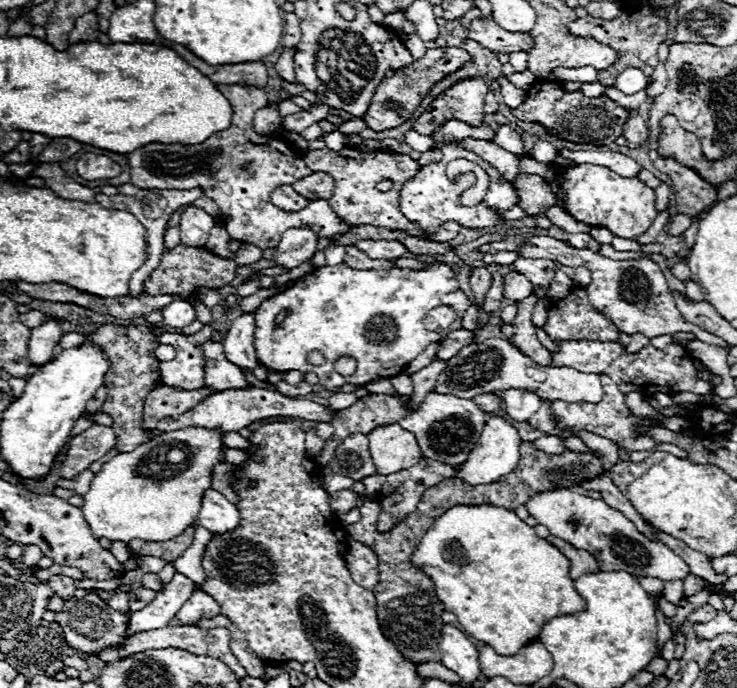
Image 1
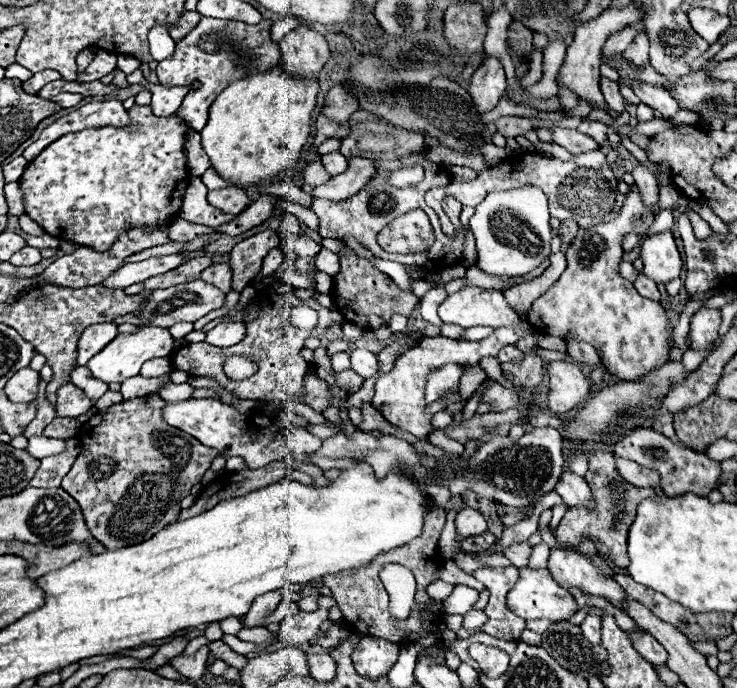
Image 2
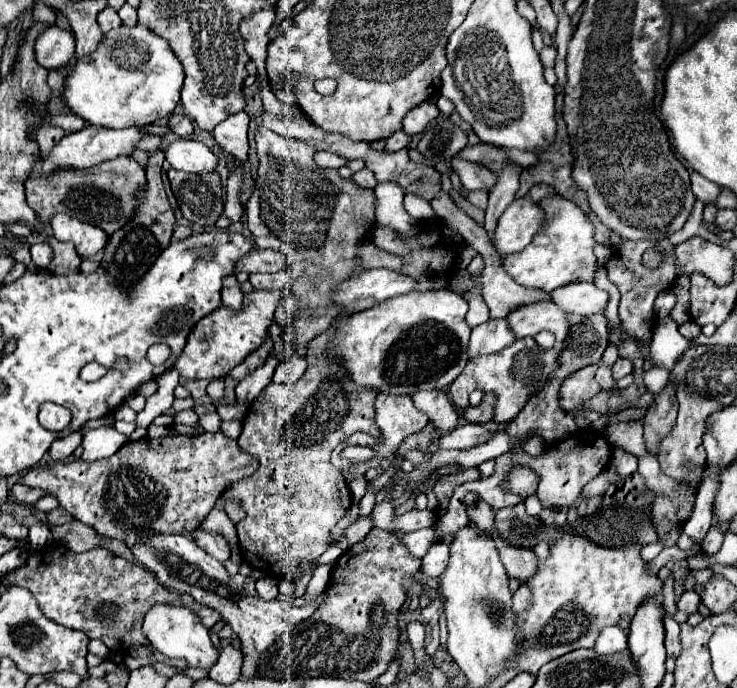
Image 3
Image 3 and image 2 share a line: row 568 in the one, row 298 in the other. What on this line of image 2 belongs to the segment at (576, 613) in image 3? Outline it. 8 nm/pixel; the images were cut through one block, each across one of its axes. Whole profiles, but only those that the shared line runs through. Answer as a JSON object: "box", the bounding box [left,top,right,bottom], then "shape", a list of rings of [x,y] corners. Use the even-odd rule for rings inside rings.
{"box":[528,186,670,380],"shape":[[[632,186],[632,190],[626,196],[626,204],[622,206],[622,212],[618,214],[618,218],[614,222],[608,224],[598,224],[592,228],[578,228],[576,238],[572,240],[572,244],[564,250],[566,254],[566,270],[562,272],[562,276],[558,278],[558,282],[554,282],[554,286],[544,292],[530,308],[528,312],[528,322],[540,332],[540,334],[550,334],[550,336],[558,336],[564,340],[578,340],[578,342],[590,342],[594,348],[602,350],[602,364],[604,368],[618,376],[618,378],[626,378],[626,380],[634,380],[642,374],[646,374],[652,368],[662,366],[670,356],[670,320],[666,318],[666,312],[662,308],[660,302],[642,298],[636,288],[632,286],[632,282],[624,280],[618,272],[618,264],[622,262],[622,238],[630,232],[636,234],[644,234],[646,228],[650,228],[654,222],[654,214],[648,212],[648,208],[644,208],[638,190]]]}

